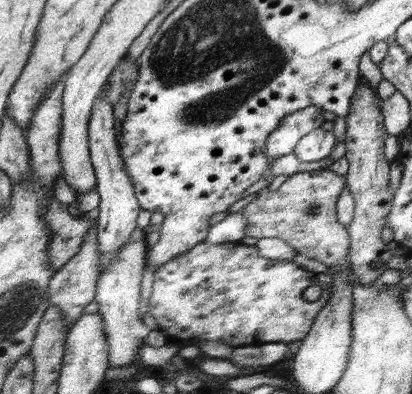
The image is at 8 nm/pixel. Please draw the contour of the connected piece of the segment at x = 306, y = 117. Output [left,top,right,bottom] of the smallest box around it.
[262,107,325,161]

